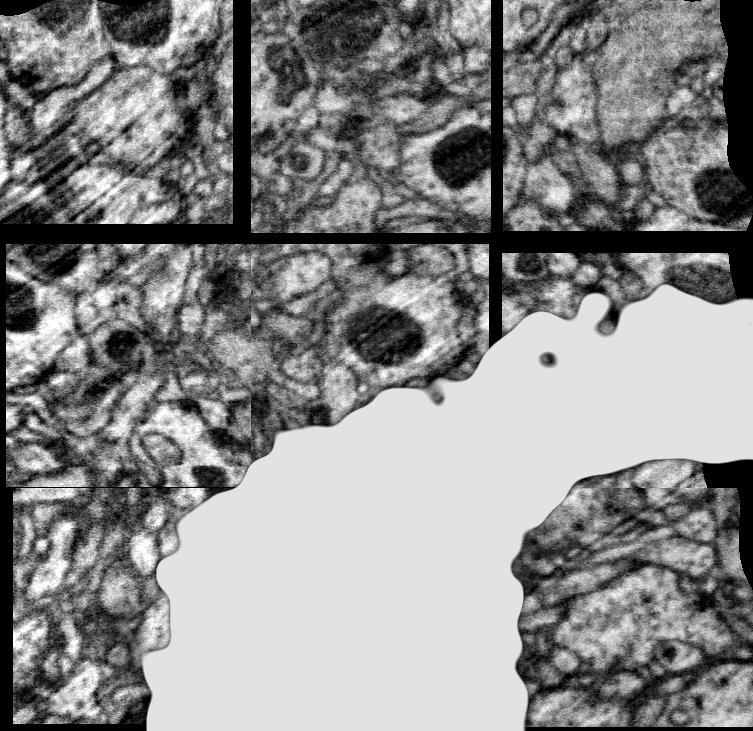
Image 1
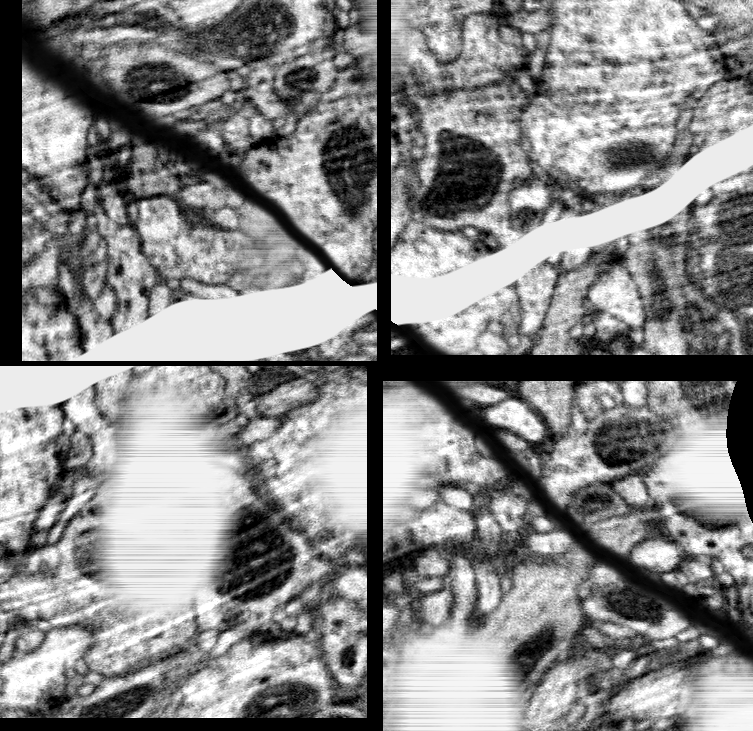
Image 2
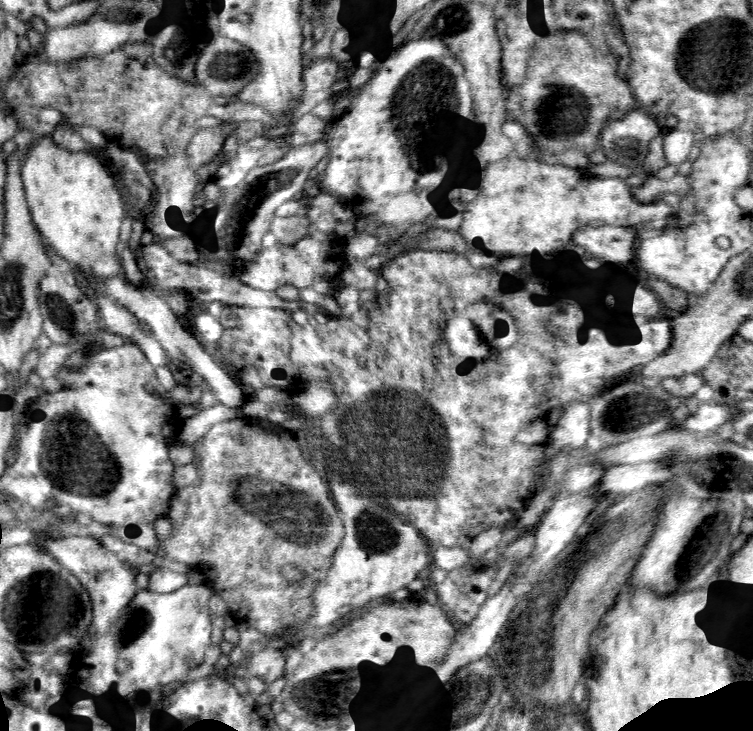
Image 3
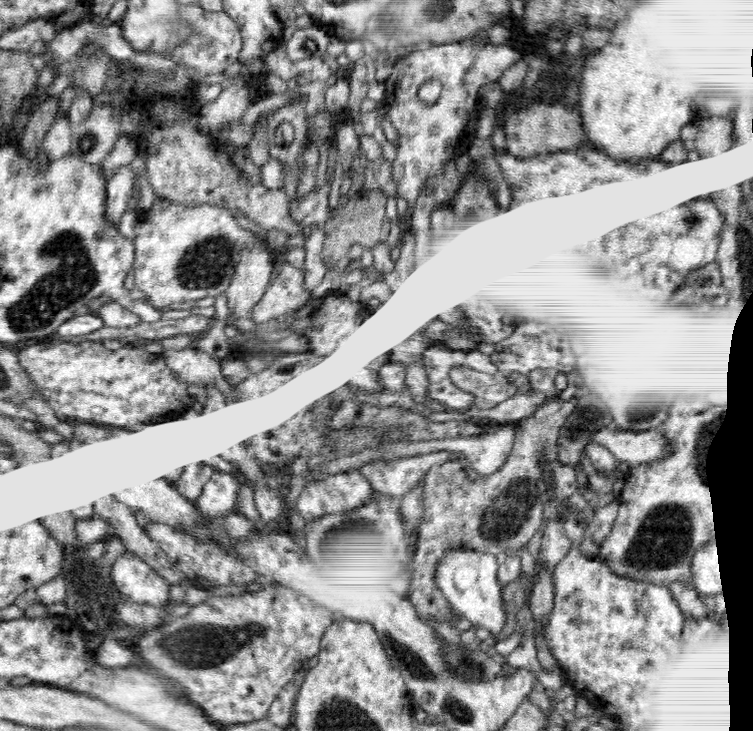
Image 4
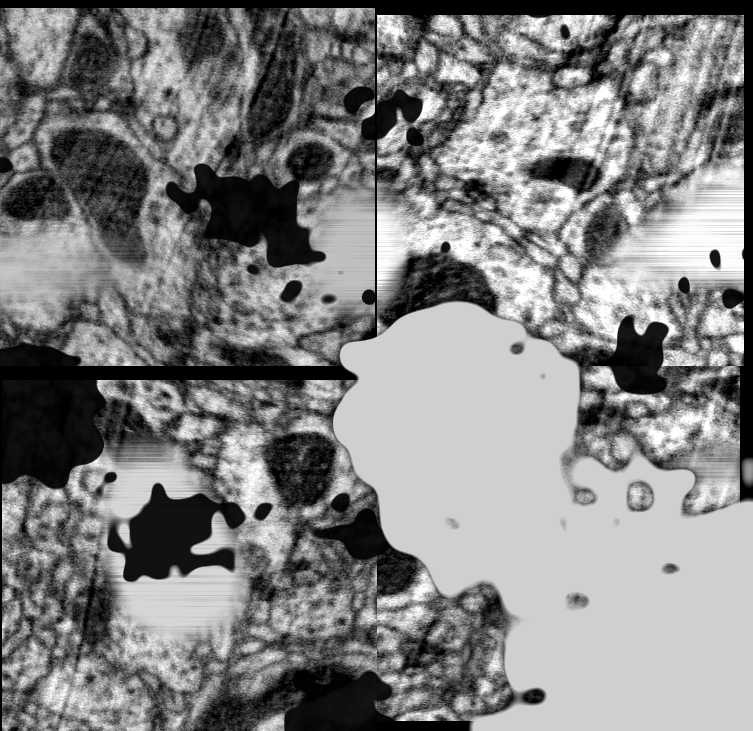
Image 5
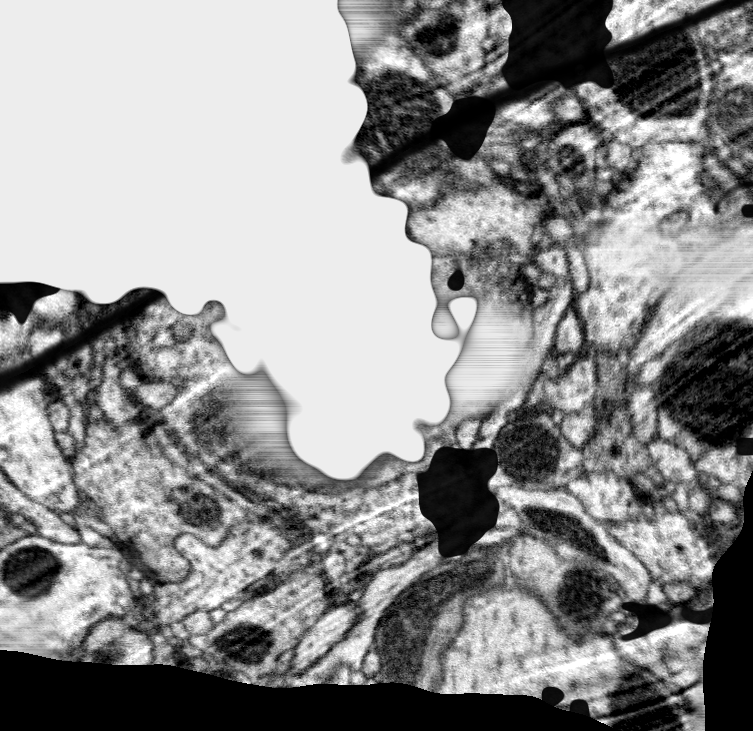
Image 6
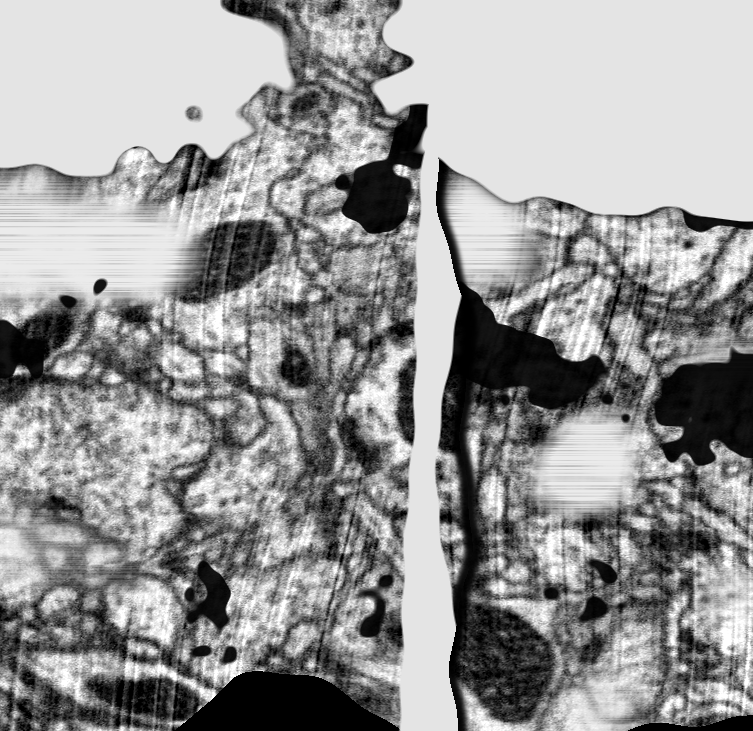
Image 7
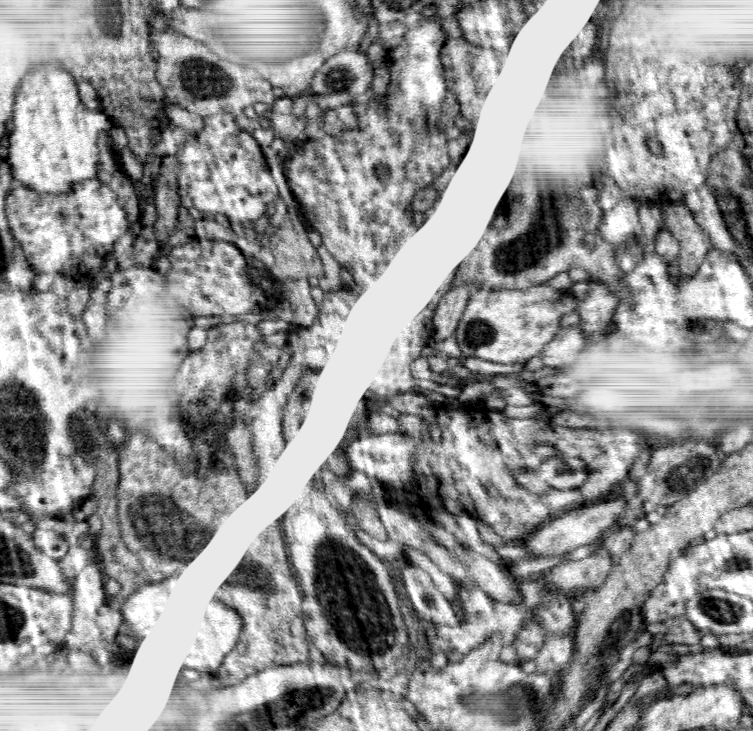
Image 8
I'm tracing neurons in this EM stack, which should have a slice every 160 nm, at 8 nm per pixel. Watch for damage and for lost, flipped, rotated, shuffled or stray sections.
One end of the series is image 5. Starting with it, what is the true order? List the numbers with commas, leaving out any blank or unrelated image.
5, 7, 1, 4, 8, 2, 3, 6

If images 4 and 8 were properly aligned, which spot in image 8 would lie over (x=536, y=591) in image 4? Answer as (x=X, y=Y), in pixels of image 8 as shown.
(x=106, y=594)

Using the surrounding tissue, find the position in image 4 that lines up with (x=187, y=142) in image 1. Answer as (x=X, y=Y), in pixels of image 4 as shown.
(x=397, y=26)

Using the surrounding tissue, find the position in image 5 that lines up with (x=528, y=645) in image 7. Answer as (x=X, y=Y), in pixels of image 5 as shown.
(x=197, y=706)

